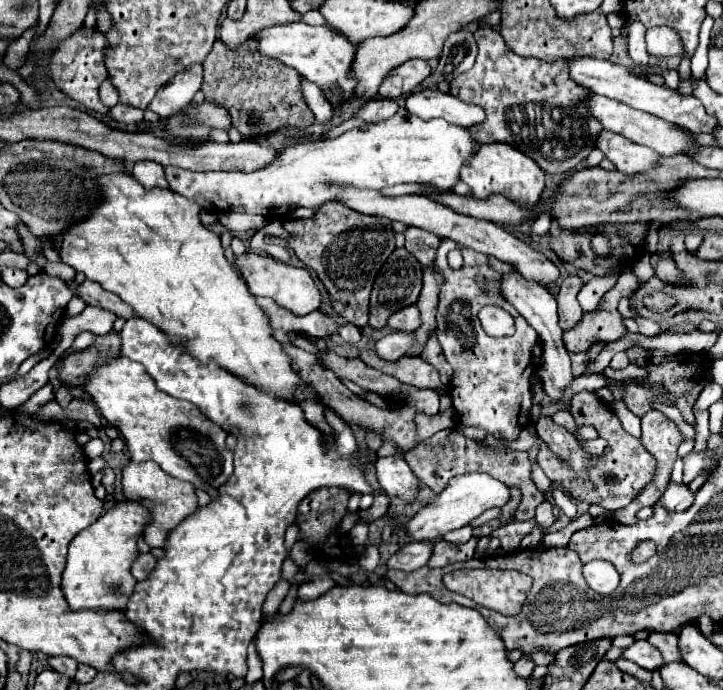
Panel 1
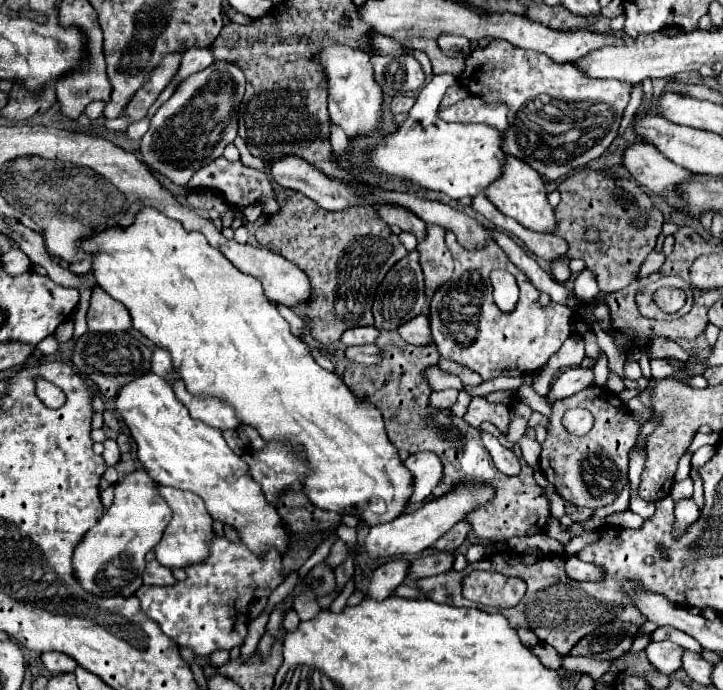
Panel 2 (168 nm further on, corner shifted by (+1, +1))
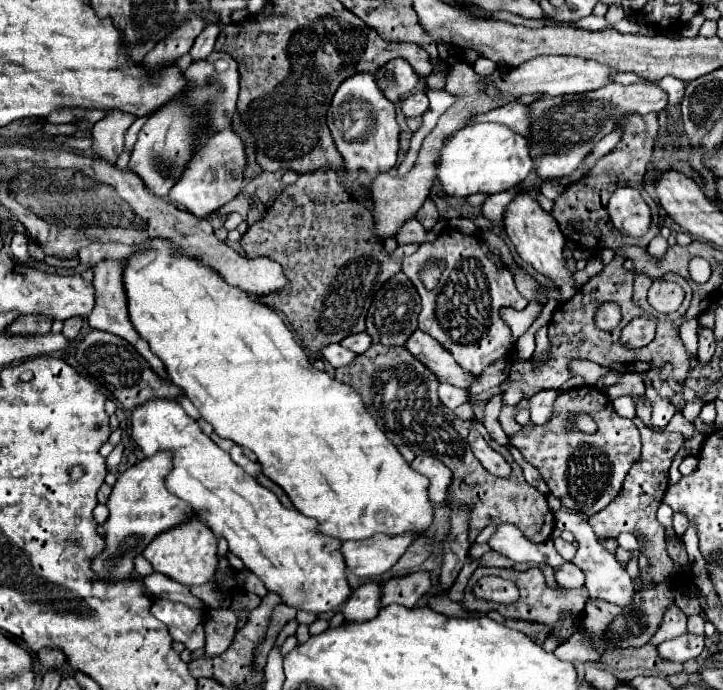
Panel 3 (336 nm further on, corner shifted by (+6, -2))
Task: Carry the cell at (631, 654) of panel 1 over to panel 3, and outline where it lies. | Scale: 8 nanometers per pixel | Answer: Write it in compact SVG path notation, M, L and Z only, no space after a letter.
M684 633L676 639L664 641L658 645L658 655L666 661L674 663L684 663L688 659L696 659L704 649L704 637L702 635L692 635Z

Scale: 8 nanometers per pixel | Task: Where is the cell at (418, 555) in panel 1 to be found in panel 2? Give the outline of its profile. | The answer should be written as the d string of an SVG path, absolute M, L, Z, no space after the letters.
M391 560L383 566L379 566L367 586L365 596L373 598L373 600L385 600L389 596L393 596L395 588L399 584L403 584L403 580L407 578L407 562L405 560Z

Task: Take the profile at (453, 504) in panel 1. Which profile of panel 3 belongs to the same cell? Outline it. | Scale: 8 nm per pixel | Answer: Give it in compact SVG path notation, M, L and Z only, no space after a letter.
M412 531L402 535L376 533L362 541L344 541L342 553L348 569L358 577L374 577L392 569L418 535Z

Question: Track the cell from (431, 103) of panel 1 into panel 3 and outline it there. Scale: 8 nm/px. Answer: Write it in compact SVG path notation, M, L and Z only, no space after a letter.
M508 103L496 109L490 109L486 113L478 113L474 117L468 119L468 125L474 123L484 123L484 121L494 121L494 123L502 123L506 127L510 127L514 133L520 135L528 135L528 111L526 105L522 103Z

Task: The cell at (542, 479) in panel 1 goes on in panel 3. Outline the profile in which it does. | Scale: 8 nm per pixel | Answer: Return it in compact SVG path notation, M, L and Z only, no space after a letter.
M548 389L548 391L540 391L540 393L530 397L528 411L530 411L530 417L532 417L534 425L544 425L544 423L550 421L552 407L554 407L554 401L556 401L558 395L560 395L560 391Z

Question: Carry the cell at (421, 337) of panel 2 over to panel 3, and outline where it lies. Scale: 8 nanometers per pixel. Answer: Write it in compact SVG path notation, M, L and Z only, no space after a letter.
M416 329L408 337L406 349L416 359L420 359L434 375L438 375L438 379L442 383L450 383L460 389L466 389L470 385L470 381L474 379L472 373L468 373L460 365L456 365L452 355L448 355L448 351L444 351L444 347L440 347L440 343L436 343L436 339L428 337L420 329Z

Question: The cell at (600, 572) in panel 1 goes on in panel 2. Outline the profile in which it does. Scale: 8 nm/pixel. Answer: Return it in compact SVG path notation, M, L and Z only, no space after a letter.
M569 558L565 562L565 574L575 580L575 582L585 582L585 580L601 580L601 570L595 564L581 562L579 558Z

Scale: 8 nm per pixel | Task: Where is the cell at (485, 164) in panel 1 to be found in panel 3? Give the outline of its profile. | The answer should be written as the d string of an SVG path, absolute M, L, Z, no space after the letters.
M520 191L504 209L504 231L506 235L510 237L510 241L514 243L518 255L530 263L534 269L538 269L540 273L548 275L556 287L560 289L560 301L568 301L574 293L576 293L576 287L574 287L574 279L572 275L568 273L566 269L566 261L562 257L562 249L564 249L564 235L560 233L558 229L558 223L556 219L552 219L552 215L548 211L544 211L540 207L540 203L530 197L526 191Z

